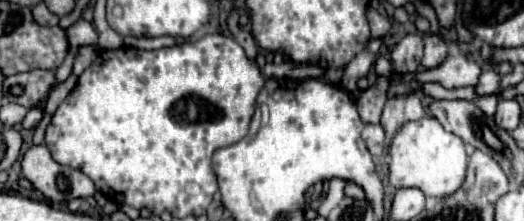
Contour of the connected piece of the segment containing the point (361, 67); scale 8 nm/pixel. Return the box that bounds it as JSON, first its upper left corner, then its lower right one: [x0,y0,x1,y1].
[342,37,382,92]

